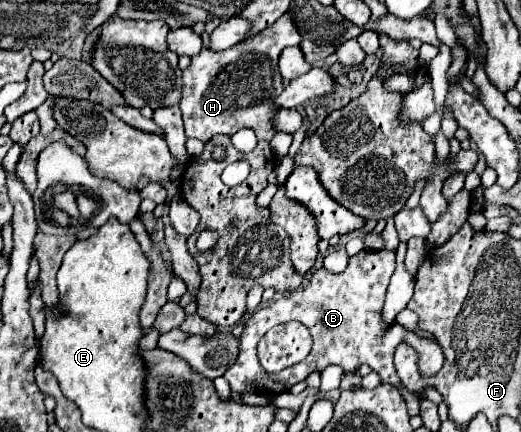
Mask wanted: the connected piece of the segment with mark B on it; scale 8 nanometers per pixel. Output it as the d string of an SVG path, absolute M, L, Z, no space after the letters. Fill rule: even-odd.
M361 250L359 254L355 254L353 258L349 258L349 266L345 272L341 274L333 274L325 268L319 268L313 276L311 276L311 282L307 284L305 290L295 290L291 292L289 296L281 296L277 298L275 302L269 302L267 306L259 308L257 312L251 314L251 318L247 320L245 324L245 332L241 334L241 346L239 346L239 358L237 362L223 374L223 378L229 382L231 390L233 392L255 392L255 394L281 394L281 392L287 392L293 384L297 382L303 382L307 378L309 372L313 370L323 370L325 366L329 364L339 364L343 370L357 370L361 364L367 364L371 366L379 376L381 376L381 382L387 382L387 384L393 384L399 388L399 392L403 394L405 402L407 402L407 410L409 410L409 416L415 416L419 414L419 398L409 392L397 372L395 372L395 366L393 366L393 352L395 352L395 346L399 342L403 342L411 346L418 354L419 361L418 367L423 376L433 376L441 370L443 366L443 350L439 346L439 342L430 341L424 338L419 337L412 331L408 331L403 326L397 326L397 324L383 324L381 322L381 308L383 308L383 300L385 300L385 290L387 290L387 284L389 284L389 278L395 270L395 252L389 252L389 250L379 250L379 252L371 252L371 250ZM291 320L299 320L301 324L305 324L313 336L313 348L309 352L309 356L297 364L297 366L291 366L291 368L285 368L283 372L265 372L263 368L253 368L255 364L259 366L259 360L257 360L257 344L259 340L265 336L267 330L271 330L273 326L277 326L279 322L291 322Z

